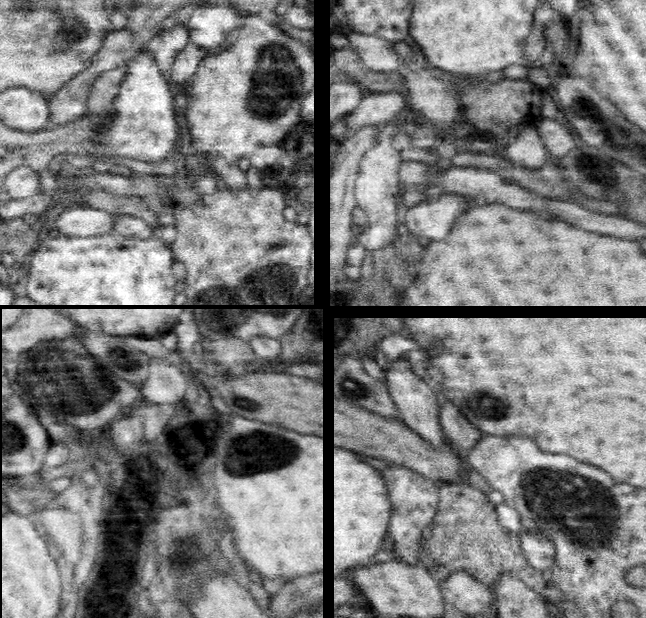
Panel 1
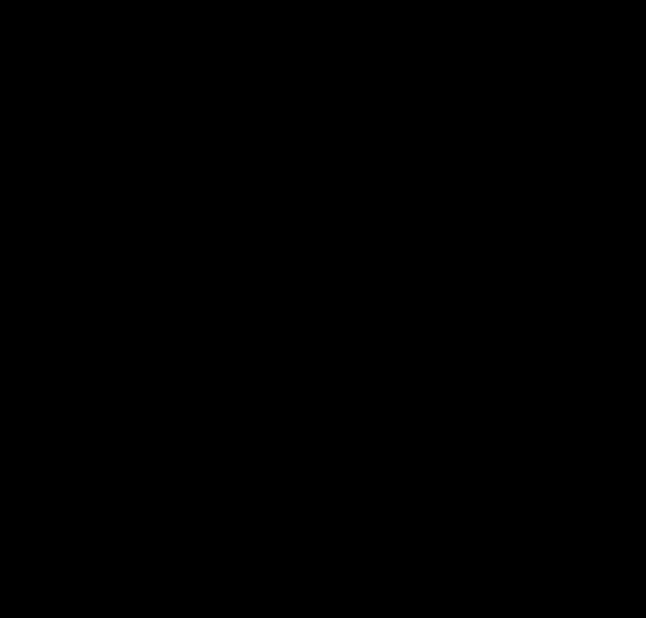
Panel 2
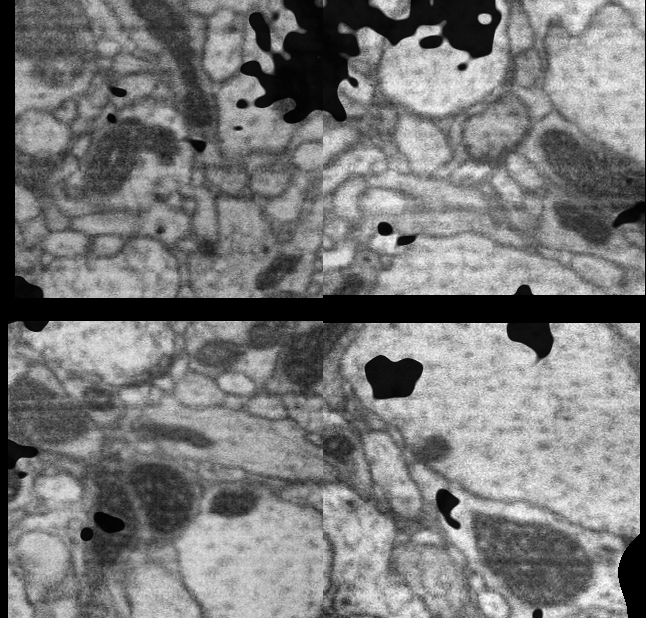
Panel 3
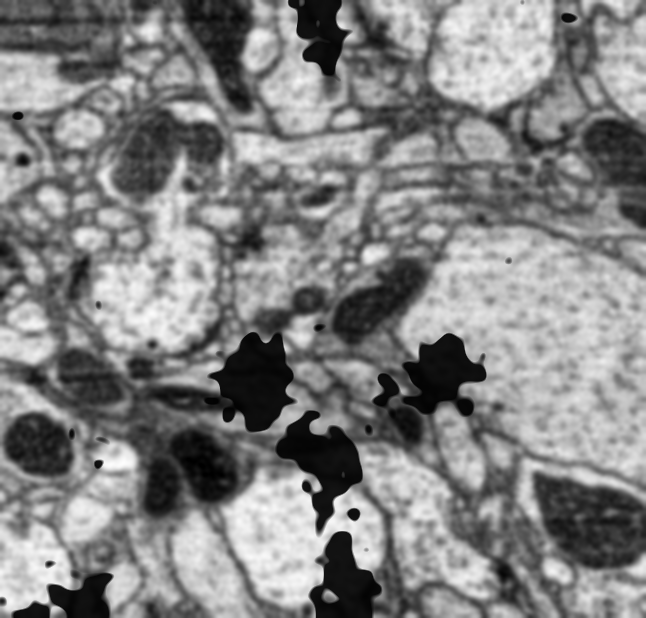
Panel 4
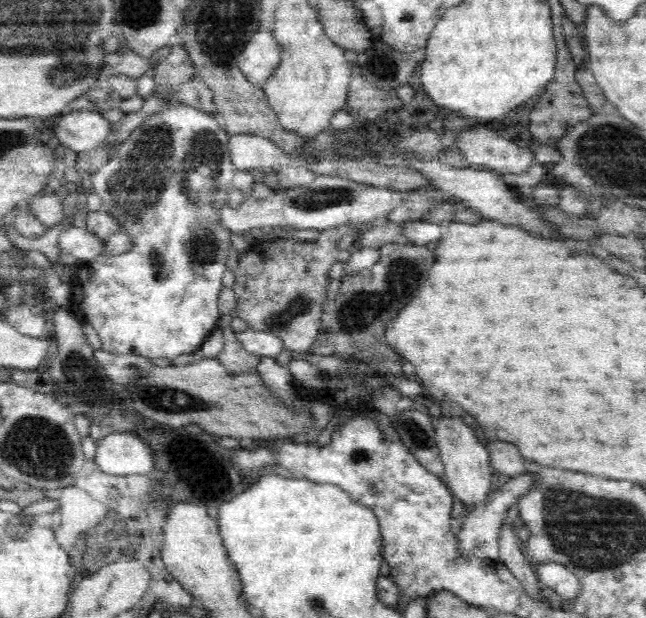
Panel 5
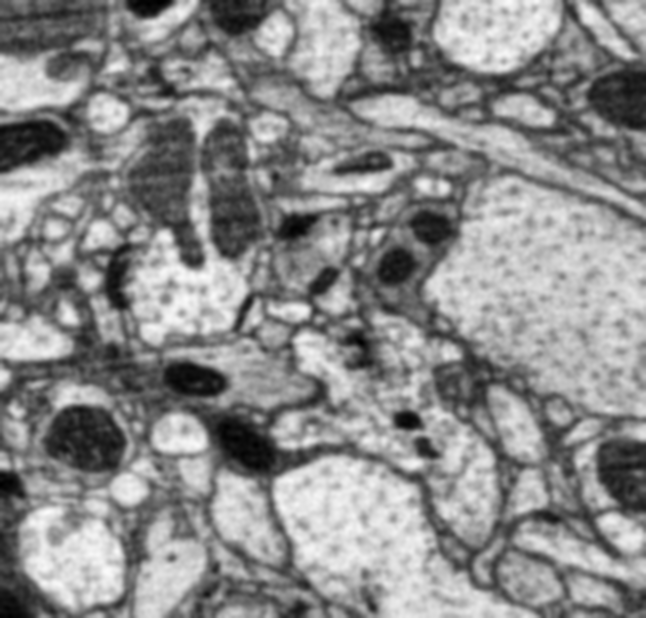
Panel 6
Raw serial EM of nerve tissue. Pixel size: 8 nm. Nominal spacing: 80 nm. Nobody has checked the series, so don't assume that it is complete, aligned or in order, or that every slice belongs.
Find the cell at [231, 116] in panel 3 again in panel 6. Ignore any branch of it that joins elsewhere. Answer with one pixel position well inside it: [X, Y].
[330, 37]

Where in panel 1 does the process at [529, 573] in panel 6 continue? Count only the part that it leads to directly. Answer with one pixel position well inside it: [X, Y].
[406, 590]

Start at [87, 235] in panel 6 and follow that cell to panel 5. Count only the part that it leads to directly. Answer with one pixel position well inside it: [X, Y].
[83, 244]

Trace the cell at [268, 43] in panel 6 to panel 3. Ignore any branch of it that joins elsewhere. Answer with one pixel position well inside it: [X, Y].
[223, 56]

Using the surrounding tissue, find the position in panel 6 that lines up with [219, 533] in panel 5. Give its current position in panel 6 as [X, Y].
[274, 505]

